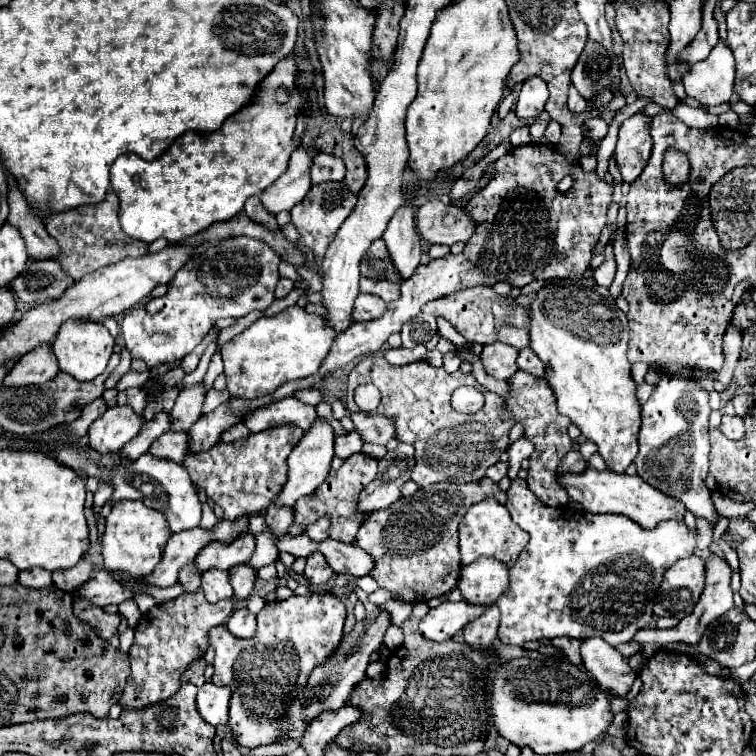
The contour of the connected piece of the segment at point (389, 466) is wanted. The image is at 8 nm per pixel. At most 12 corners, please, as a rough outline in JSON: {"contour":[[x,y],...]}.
{"contour":[[409,443],[379,461],[379,475],[361,491],[361,515],[389,507],[415,467]]}

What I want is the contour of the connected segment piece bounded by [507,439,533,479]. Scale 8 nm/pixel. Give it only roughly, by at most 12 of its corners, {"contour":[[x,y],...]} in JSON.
{"contour":[[527,439],[515,441],[509,453],[509,479],[517,477],[521,461],[529,459],[533,445]]}

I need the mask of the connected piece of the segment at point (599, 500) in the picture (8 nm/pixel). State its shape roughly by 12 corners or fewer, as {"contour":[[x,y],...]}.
{"contour":[[587,469],[561,477],[589,513],[625,515],[643,529],[683,521],[679,499],[639,475]]}

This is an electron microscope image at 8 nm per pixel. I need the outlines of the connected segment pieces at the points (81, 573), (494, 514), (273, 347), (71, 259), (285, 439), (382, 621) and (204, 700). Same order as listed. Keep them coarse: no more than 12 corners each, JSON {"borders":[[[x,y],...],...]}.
{"borders":[[[81,559],[75,567],[55,571],[53,583],[75,593],[91,577],[93,565]],[[485,499],[459,525],[463,565],[511,567],[529,535],[505,505]],[[299,305],[221,347],[231,397],[313,375],[335,331]],[[119,197],[47,217],[75,281],[147,253],[119,225]],[[303,431],[251,433],[189,455],[223,519],[265,511]],[[363,601],[367,617],[311,671],[287,711],[299,739],[323,709],[339,709],[365,677],[391,613]],[[207,681],[197,709],[207,723],[227,725],[229,687]]]}

